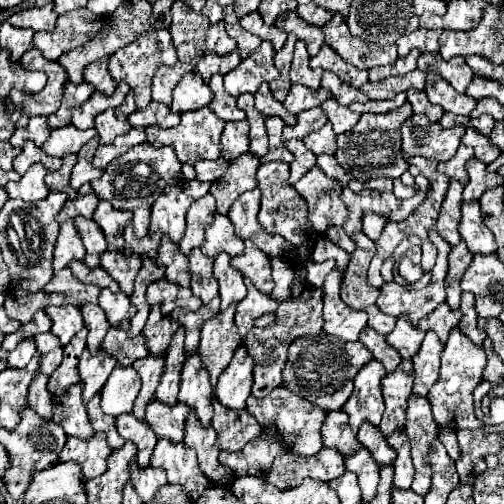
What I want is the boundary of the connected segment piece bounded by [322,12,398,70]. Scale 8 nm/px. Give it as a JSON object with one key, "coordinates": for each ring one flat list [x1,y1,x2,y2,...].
{"coordinates":[[338,12,328,20,324,26,324,40,330,48,334,48,348,64,354,64,356,68,374,68,374,66,384,66,384,64,394,64,398,58,396,46,380,46,380,44,370,44,362,38,356,38,350,34,346,26,346,18]]}

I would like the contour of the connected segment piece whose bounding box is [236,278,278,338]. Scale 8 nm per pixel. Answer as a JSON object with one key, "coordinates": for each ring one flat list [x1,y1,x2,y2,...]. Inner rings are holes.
{"coordinates":[[244,278,244,284,248,288,248,294,244,300,238,302,238,308,236,308,236,326,238,326,238,332,242,338,246,336,246,332,250,332,256,318,260,318,268,312,274,312,278,308,278,302,270,294,258,292,248,278]]}

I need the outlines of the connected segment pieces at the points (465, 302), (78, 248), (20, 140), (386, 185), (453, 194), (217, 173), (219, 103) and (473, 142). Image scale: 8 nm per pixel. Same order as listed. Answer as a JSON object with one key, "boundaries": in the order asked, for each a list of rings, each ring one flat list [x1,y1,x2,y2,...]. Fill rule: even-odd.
{"boundaries":[[[464,292,462,294,460,310,462,310,462,318,460,318,460,324,458,324,460,332,464,336,468,336,474,344,482,344,484,338,486,338,486,332,476,326,478,314,476,314,476,308,474,308,474,296,470,292]],[[66,220,60,226,60,234,54,246,54,272,66,268,72,260,82,260,84,248,74,220]],[[32,116,30,122,28,122,28,126,18,128,18,130,12,134,10,142,12,142,14,146,18,146,18,148,22,148,22,144,24,144,26,140,32,140,36,146,42,146,42,144,48,140,48,136,50,136,50,128,48,128,48,124,46,124,46,116]],[[390,178,370,179,369,181,365,182,364,189,382,190,382,192,392,192,392,180,390,180]],[[450,180,438,222,436,222,436,230,442,238,448,240,448,244,458,244,462,240,460,232,458,232,458,216,460,216,460,206,462,206,462,184,458,180]],[[216,158,216,160,198,160,196,162,196,172,198,172,198,180,202,180,202,182,214,182,214,180,218,180,224,172,226,172,226,168,228,168,228,160,226,158]],[[214,74,214,76,210,78,208,86,210,86,210,90,214,92,214,98,212,98,212,102,210,102,208,106,210,106,210,110,212,110,218,118,222,118,222,120,226,120,226,122,230,122,230,120,234,122,234,120,244,120,244,118,246,118,246,112,236,106,236,98,232,98,232,96,224,90,222,74]],[[466,128,466,134,462,138,462,144,474,148,476,158,482,160,484,164,494,162,500,156,500,150,490,142,490,138,484,136,484,134,480,134,476,128]]]}

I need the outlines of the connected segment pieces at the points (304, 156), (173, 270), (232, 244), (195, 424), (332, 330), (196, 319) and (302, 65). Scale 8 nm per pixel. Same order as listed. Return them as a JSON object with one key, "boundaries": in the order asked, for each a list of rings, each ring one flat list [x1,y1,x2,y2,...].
{"boundaries":[[[292,138,286,140,286,148,294,154,294,162,290,164,290,184,300,180,312,166,316,166,316,156,302,144,302,140]],[[166,234,162,236,162,242,158,246,158,264,166,266,166,278,170,282,176,282,180,286,190,284,190,264,188,258,180,252,178,244,174,244]],[[214,214,214,222,206,228,206,240,202,244,202,252,206,256,218,256,218,252,228,252,230,256,242,254,244,242,236,236,234,226,230,224,228,216]],[[190,410,188,420,186,420,186,436,184,436,184,444,188,448,194,448,198,454,198,462,202,472,216,484,222,482,222,478,226,476,224,466,218,462,218,446,216,446,218,434,212,426,204,428,202,422,198,420,196,412]],[[334,268,322,286,324,292,324,332,342,340,358,340,358,334,366,326,366,312,356,312,340,300,340,284,344,270]],[[216,296,210,304,204,304,204,306,198,308,196,312,186,310,186,308,176,308,176,310,170,314,174,322,178,322,180,326,186,328,186,354,198,350,202,324,204,324,210,316,214,316,218,310,220,310,220,298]],[[302,40,296,42,296,50,294,50,294,60,292,60,292,68,290,68,290,80,292,84,302,84,308,88,318,88,320,86,320,78,322,78,322,68,310,68,308,66,310,54,306,50,306,44]]]}

